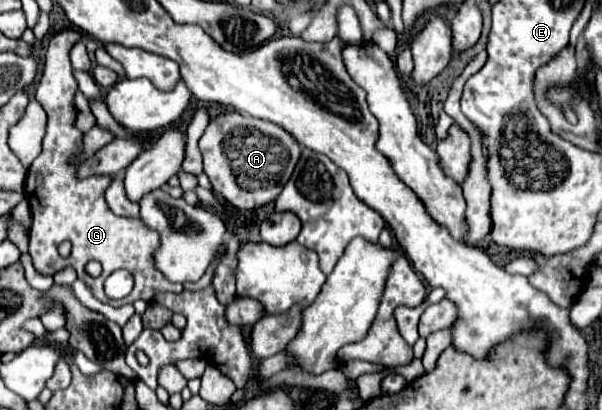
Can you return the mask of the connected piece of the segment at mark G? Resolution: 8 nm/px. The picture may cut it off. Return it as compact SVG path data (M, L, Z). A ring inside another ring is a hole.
M65 29L49 41L45 71L35 93L35 99L41 103L41 107L47 113L49 125L47 125L47 135L43 139L43 151L29 167L27 181L25 181L25 197L31 205L31 219L33 219L29 229L29 255L33 259L35 269L43 275L53 275L55 271L71 265L77 271L77 277L83 279L93 289L95 297L113 307L133 303L135 299L151 301L155 291L179 293L183 285L165 279L165 275L161 275L161 271L155 267L153 253L161 245L157 231L145 227L139 219L121 219L113 215L113 211L109 211L109 205L105 201L105 191L113 181L113 177L111 175L91 175L85 179L77 177L77 169L85 159L81 159L79 163L71 161L73 157L81 157L83 153L83 133L75 127L77 111L73 101L79 87L73 77L69 51L81 39L83 37L79 31ZM61 241L73 243L71 255L67 259L57 253L57 247ZM89 261L99 261L103 265L103 273L99 277L87 275L85 265ZM115 269L127 269L135 279L135 287L131 295L123 299L109 299L103 291L105 279Z

